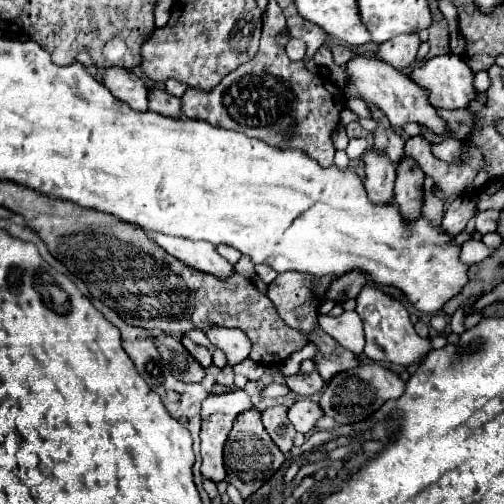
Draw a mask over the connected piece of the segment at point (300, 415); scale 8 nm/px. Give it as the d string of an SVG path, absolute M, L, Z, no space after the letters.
M301 399L289 407L289 421L299 433L311 433L323 415L321 405L309 399Z

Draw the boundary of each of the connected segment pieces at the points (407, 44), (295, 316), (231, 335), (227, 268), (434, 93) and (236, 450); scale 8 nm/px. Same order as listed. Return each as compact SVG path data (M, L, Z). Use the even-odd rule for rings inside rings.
M405 33L401 37L393 37L391 41L385 41L377 51L377 57L393 65L395 69L405 69L415 61L419 45L421 39L417 33Z
M287 271L287 273L279 273L277 279L269 285L267 289L267 297L273 301L279 317L291 325L291 327L297 327L305 333L313 333L317 335L319 331L319 323L317 323L317 317L319 317L319 305L325 301L327 297L327 291L329 291L329 285L331 281L335 279L335 275L325 275L325 277L313 277L309 273L297 273L297 271Z
M211 325L203 331L205 331L207 339L225 353L229 365L235 365L235 363L243 361L245 357L249 357L251 343L249 343L249 337L241 329L227 329L227 327Z
M147 231L145 235L155 241L159 247L163 247L169 255L175 259L183 261L185 265L205 271L205 273L215 273L217 277L229 277L233 273L233 265L227 263L215 249L215 245L207 241L191 241L191 239L181 239L181 237L169 237L157 231Z
M447 53L447 55L439 55L439 57L429 59L423 67L417 67L417 69L411 71L411 79L419 87L429 91L429 103L433 107L463 109L475 97L473 73L471 73L471 69L467 69L467 65L463 65L463 59L459 55L455 55L455 53Z
M251 407L251 409L237 415L233 429L227 435L223 461L225 461L227 479L239 489L243 499L247 499L251 493L255 493L281 467L285 457L279 451L279 447L271 441L271 437L267 435L267 431L261 423L261 411L259 409Z

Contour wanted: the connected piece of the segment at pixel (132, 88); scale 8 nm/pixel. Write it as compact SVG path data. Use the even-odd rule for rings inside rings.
M111 67L111 69L103 71L101 77L103 77L103 83L107 85L107 89L119 101L127 103L131 109L135 109L135 111L147 111L149 109L149 101L147 101L149 87L133 71Z

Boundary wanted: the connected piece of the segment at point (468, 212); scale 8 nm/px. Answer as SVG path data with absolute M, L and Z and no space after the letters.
M457 197L457 199L449 205L449 209L445 211L445 215L443 215L441 227L445 229L445 233L449 233L449 235L461 233L461 231L465 229L467 221L473 217L475 203L477 203L475 197L471 197L471 199L469 199L469 197Z

